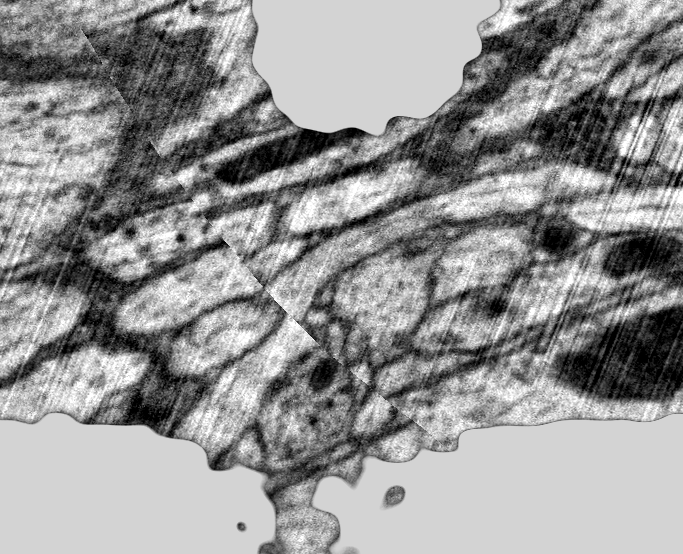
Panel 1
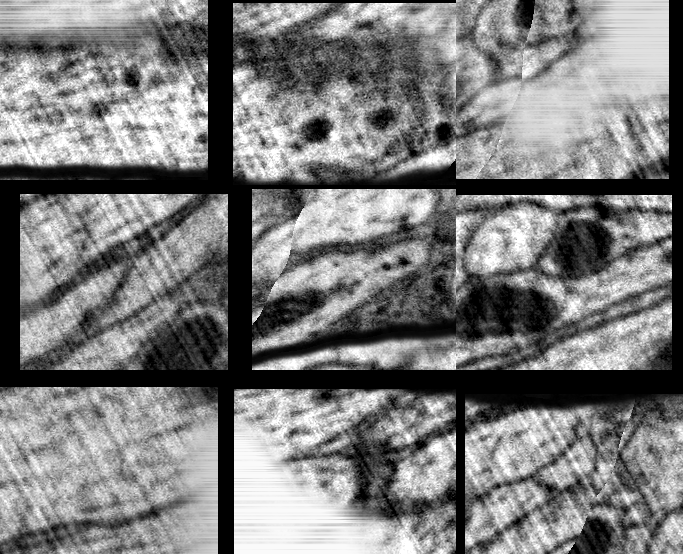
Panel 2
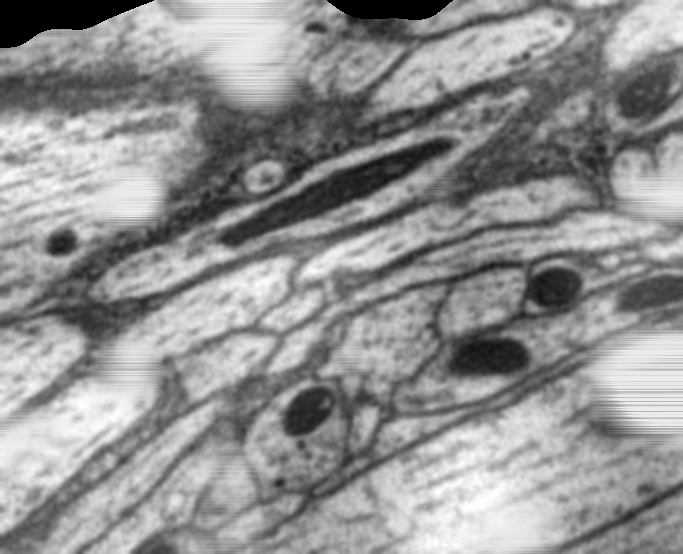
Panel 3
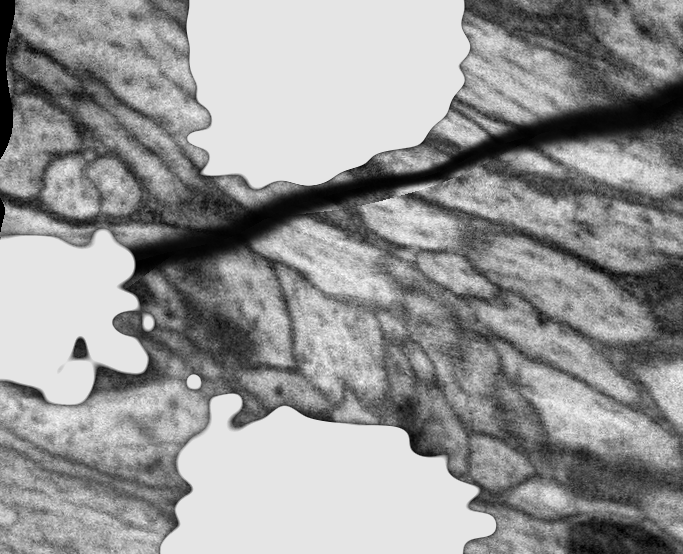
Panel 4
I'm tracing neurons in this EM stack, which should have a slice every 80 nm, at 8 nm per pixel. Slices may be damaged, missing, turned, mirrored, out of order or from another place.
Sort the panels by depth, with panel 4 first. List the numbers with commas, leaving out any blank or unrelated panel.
4, 1, 3, 2

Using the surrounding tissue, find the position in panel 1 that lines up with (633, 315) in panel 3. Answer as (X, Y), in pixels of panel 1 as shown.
(633, 271)

